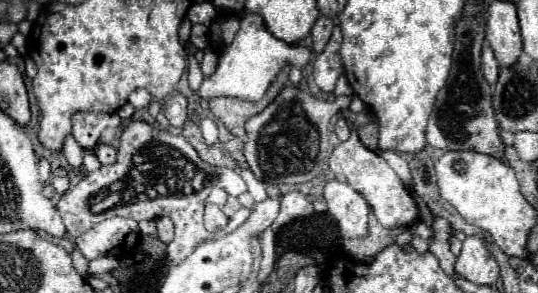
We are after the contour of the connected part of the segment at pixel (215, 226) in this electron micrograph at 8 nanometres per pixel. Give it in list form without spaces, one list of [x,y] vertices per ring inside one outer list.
[[[206,205],[204,223],[206,223],[206,229],[208,229],[210,233],[218,233],[220,229],[224,229],[224,227],[226,227],[228,217],[222,213],[222,209],[220,209],[220,207],[216,207],[216,205]]]

